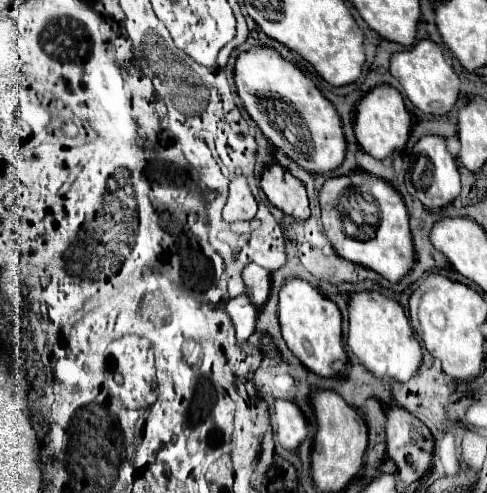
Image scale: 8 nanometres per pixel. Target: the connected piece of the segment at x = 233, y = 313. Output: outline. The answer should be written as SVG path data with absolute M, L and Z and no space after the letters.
M243 294L243 296L237 296L237 298L229 300L227 312L229 312L229 318L233 320L233 326L235 326L235 332L237 332L237 340L245 342L255 330L259 308L251 302L251 298L247 294Z

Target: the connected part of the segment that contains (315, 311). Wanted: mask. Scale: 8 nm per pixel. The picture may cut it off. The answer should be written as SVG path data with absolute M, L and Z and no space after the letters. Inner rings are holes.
M293 278L279 292L279 322L283 340L307 370L323 378L345 376L349 358L343 346L341 312L335 302L319 294L319 290L315 290L309 282Z

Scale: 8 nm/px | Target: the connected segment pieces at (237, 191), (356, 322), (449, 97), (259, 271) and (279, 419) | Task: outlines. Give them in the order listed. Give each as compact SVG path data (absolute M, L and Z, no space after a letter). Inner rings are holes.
M237 174L229 184L229 198L223 210L223 218L227 222L253 220L255 212L257 212L257 200L249 188L249 182L245 176Z
M357 292L349 302L349 336L347 344L353 354L363 362L363 366L383 380L407 382L421 366L423 350L409 326L409 318L399 302L379 294L379 292Z
M421 40L411 50L395 52L393 58L391 58L389 72L391 72L393 78L399 80L407 98L425 114L445 116L445 114L451 112L451 108L455 106L455 102L459 98L459 90L461 90L459 76L445 62L443 50L431 40Z
M249 264L243 270L243 280L247 284L247 294L253 298L253 302L257 306L263 306L271 290L271 274L257 264Z
M289 400L275 402L275 422L277 422L277 440L287 450L297 450L299 444L307 438L307 420L301 408Z

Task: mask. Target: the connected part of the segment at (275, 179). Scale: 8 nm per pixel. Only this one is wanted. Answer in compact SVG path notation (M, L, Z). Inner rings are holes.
M277 162L265 166L261 176L261 188L267 200L275 208L279 208L285 216L293 220L309 218L309 202L305 186L295 176L291 176L291 172L285 172Z

